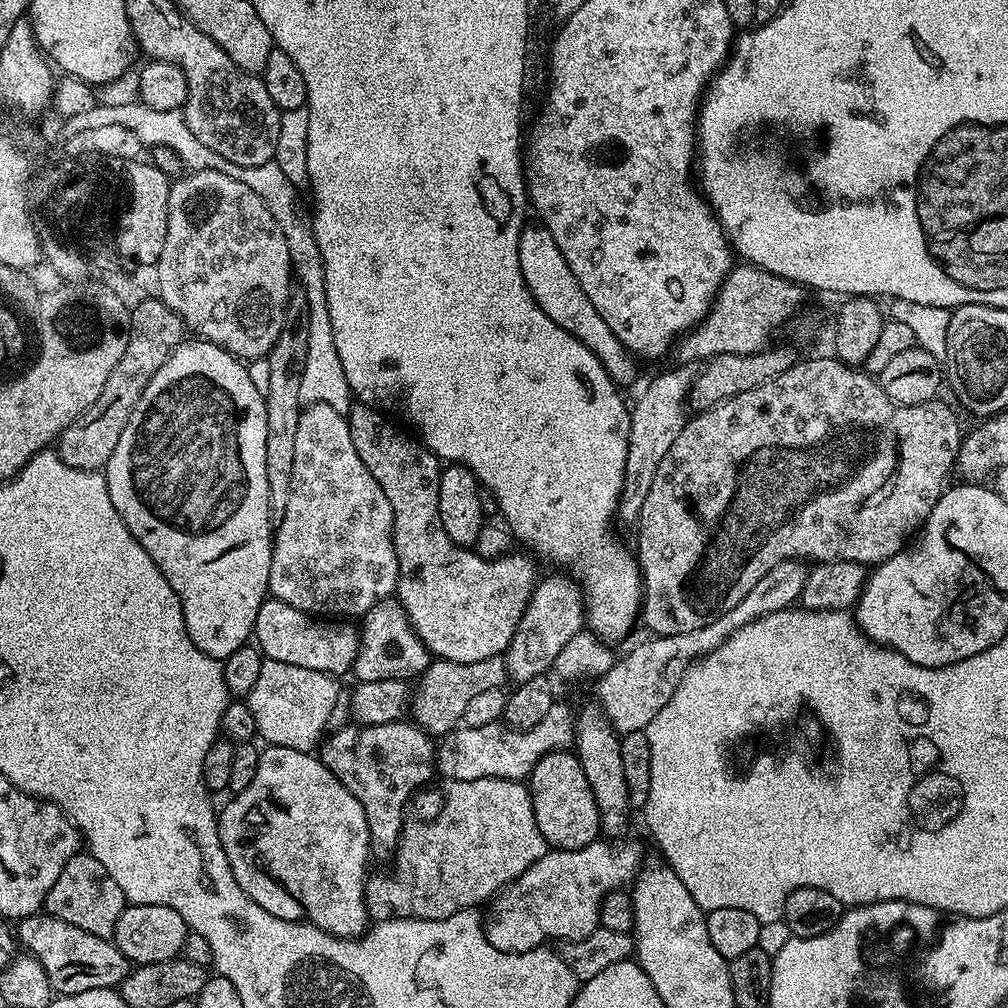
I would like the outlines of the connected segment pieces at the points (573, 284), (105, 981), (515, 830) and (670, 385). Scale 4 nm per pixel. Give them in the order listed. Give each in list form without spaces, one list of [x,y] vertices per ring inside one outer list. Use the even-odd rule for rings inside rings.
[[[539,222],[525,223],[518,238],[518,266],[522,266],[522,278],[526,278],[526,286],[536,300],[536,305],[545,312],[562,330],[566,330],[582,346],[586,346],[599,358],[606,374],[613,384],[623,386],[636,380],[637,361],[628,349],[614,338],[610,326],[602,322],[602,314],[594,310],[594,302],[586,298],[586,290],[578,286],[578,278],[574,278],[574,270],[566,266],[566,258],[562,258],[562,250],[558,250],[558,242],[554,242],[554,234]]]
[[[25,916],[18,924],[18,940],[39,960],[50,978],[53,993],[61,996],[82,994],[82,990],[116,988],[123,985],[130,971],[130,962],[111,939],[86,934],[78,926],[70,926],[55,916]],[[20,928],[20,932],[19,932]]]
[[[474,778],[454,780],[447,785],[444,805],[433,820],[425,824],[405,823],[400,839],[394,845],[396,851],[396,880],[387,884],[380,876],[369,875],[364,882],[364,904],[373,921],[396,918],[414,920],[445,920],[450,914],[475,909],[483,900],[493,897],[549,851],[549,846],[534,822],[532,793],[521,781],[502,778]]]
[[[691,367],[672,368],[661,376],[656,376],[644,388],[644,393],[630,408],[628,421],[628,449],[626,450],[626,470],[624,471],[624,488],[620,492],[618,520],[624,524],[635,525],[640,518],[642,502],[646,502],[646,493],[650,490],[650,482],[654,482],[654,474],[658,474],[658,465],[666,458],[666,450],[670,450],[670,442],[682,434],[686,419],[688,392],[694,379]]]

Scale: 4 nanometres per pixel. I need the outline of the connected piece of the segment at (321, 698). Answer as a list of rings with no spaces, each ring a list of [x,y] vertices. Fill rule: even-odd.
[[[265,659],[251,694],[246,698],[254,714],[257,735],[271,747],[313,751],[340,695],[337,679],[324,671],[303,669]]]

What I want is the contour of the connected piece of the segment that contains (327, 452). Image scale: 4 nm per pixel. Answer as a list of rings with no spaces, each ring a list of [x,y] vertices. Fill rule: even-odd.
[[[309,403],[307,406],[301,407],[298,430],[295,431],[294,437],[294,468],[290,478],[290,498],[286,502],[282,522],[275,525],[274,528],[270,578],[268,579],[269,593],[275,599],[294,606],[294,610],[302,610],[317,618],[363,618],[375,604],[389,599],[395,593],[397,578],[398,558],[396,557],[394,538],[392,537],[390,498],[386,498],[386,494],[382,494],[382,486],[378,486],[378,482],[374,482],[374,474],[370,474],[370,470],[366,470],[362,458],[358,458],[358,450],[354,450],[354,438],[350,438],[347,415],[326,404]]]

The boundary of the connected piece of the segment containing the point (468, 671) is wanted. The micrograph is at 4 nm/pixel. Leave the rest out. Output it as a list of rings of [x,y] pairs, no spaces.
[[[503,655],[491,656],[482,662],[450,662],[433,659],[415,681],[410,692],[410,716],[416,727],[424,729],[433,738],[443,738],[462,721],[466,706],[485,690],[504,688],[508,671]]]

